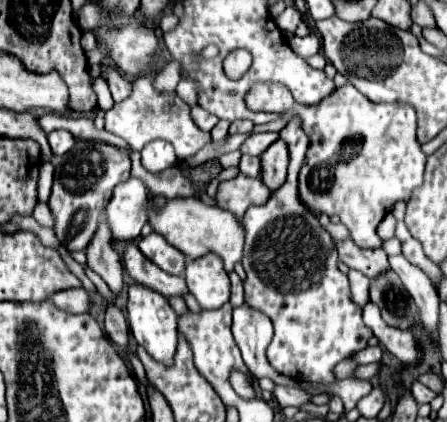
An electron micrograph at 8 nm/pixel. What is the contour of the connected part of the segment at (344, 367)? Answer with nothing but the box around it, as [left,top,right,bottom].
[334,360,358,380]

